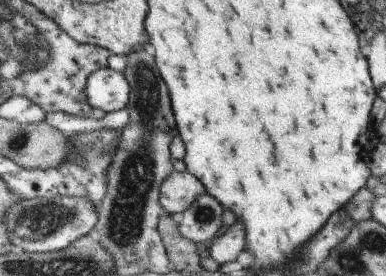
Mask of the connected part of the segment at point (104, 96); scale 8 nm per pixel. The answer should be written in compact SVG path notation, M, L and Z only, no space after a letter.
M109 67L93 74L89 79L87 94L91 106L98 114L104 115L127 109L131 104L133 86L126 74Z

